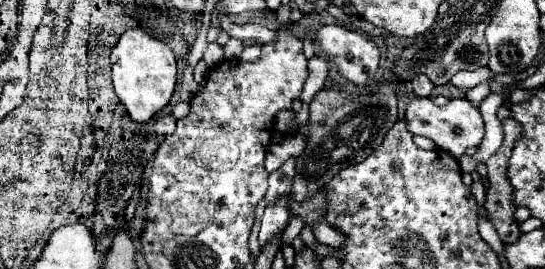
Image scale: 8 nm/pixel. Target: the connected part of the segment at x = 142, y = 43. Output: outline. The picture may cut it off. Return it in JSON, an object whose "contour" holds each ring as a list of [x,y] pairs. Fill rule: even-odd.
{"contour":[[[128,29],[110,53],[112,83],[120,97],[120,103],[128,109],[128,115],[136,123],[146,123],[164,105],[168,105],[176,87],[176,59],[168,45],[150,37],[140,29]]]}

